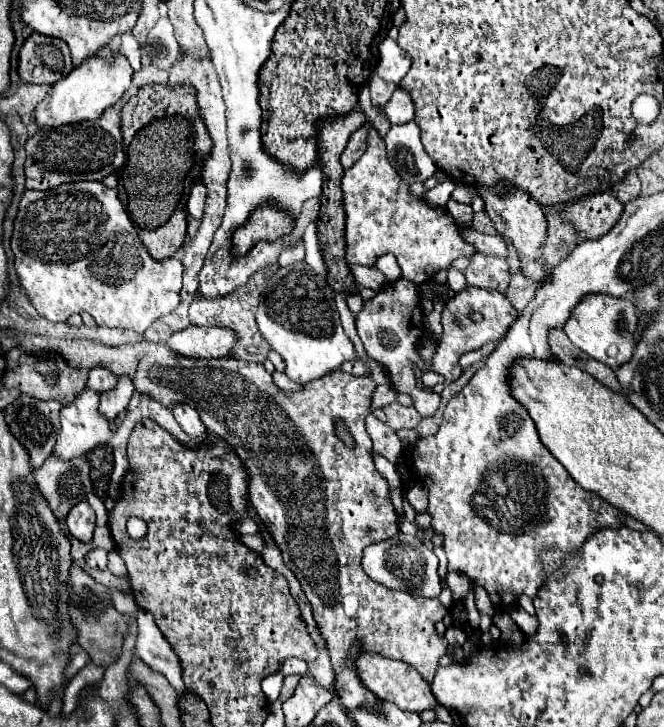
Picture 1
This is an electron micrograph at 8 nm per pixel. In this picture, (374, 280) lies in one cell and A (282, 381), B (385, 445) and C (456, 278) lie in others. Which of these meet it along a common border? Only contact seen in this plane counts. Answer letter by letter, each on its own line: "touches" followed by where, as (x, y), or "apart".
A: apart
B: apart
C: apart

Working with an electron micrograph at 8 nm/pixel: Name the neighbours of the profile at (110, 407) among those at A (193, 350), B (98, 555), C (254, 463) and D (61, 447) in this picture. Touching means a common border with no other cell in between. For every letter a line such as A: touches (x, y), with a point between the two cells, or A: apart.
A: apart
B: apart
C: touches (131, 380)
D: touches (100, 408)

